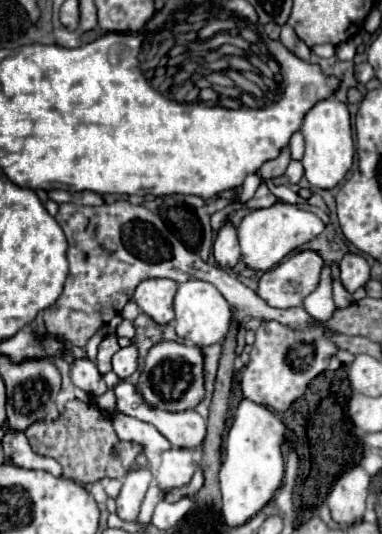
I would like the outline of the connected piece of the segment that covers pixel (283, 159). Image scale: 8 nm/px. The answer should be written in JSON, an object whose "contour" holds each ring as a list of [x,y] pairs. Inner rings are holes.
{"contour":[[[290,147],[282,149],[282,153],[280,153],[274,161],[266,161],[266,163],[262,165],[262,169],[260,169],[260,177],[272,179],[272,177],[276,177],[276,175],[282,175],[282,173],[286,171],[288,163],[290,163]]]}

